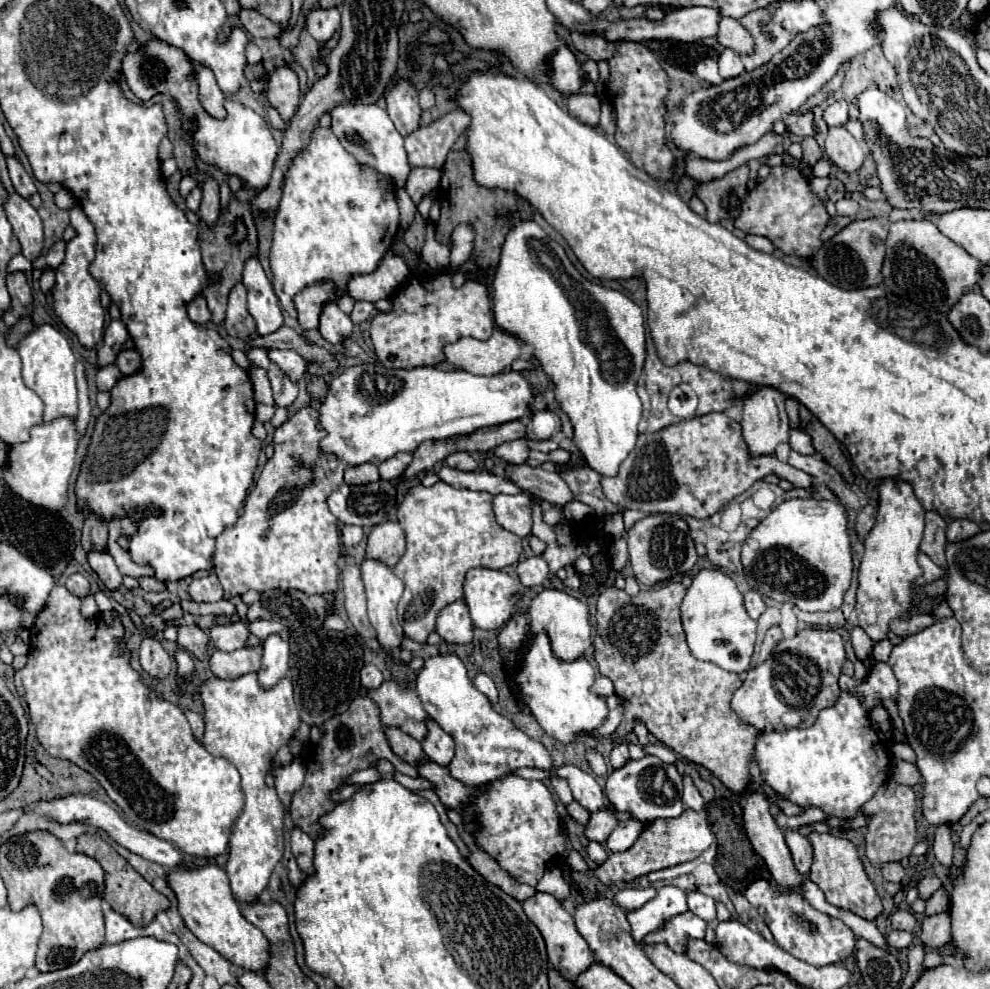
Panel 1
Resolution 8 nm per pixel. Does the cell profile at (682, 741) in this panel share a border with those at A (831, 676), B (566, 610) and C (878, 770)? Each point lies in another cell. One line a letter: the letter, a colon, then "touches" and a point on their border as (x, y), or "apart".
A: touches (737, 713)
B: touches (592, 637)
C: touches (755, 743)

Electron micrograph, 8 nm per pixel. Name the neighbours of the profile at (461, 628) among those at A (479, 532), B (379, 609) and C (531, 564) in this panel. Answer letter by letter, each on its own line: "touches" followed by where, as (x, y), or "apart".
A: touches (442, 608)
B: apart
C: apart

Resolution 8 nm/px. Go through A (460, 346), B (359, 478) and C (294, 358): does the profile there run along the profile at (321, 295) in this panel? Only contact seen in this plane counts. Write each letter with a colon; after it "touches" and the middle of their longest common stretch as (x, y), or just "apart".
A: apart
B: apart
C: apart

